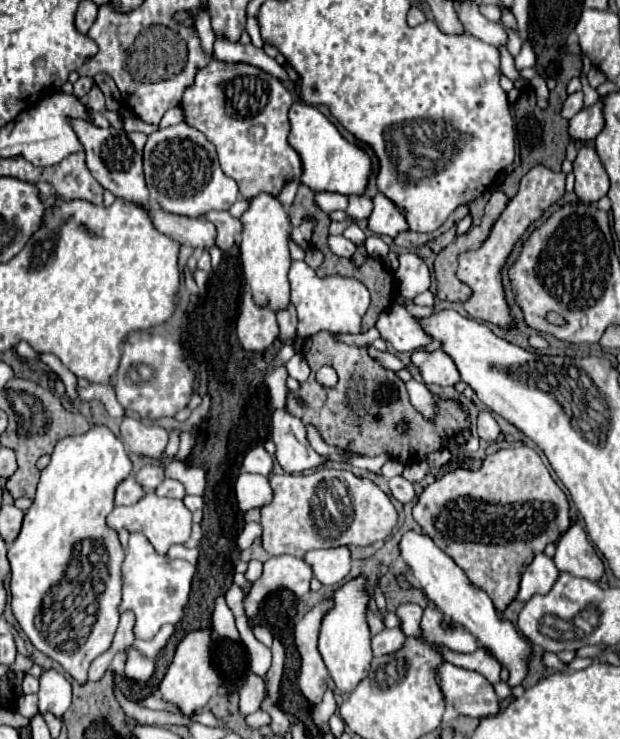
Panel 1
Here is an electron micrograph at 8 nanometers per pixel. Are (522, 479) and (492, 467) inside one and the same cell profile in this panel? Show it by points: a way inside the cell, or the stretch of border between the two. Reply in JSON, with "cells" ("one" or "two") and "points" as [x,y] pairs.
{"cells":"one","points":[[521,480]]}

